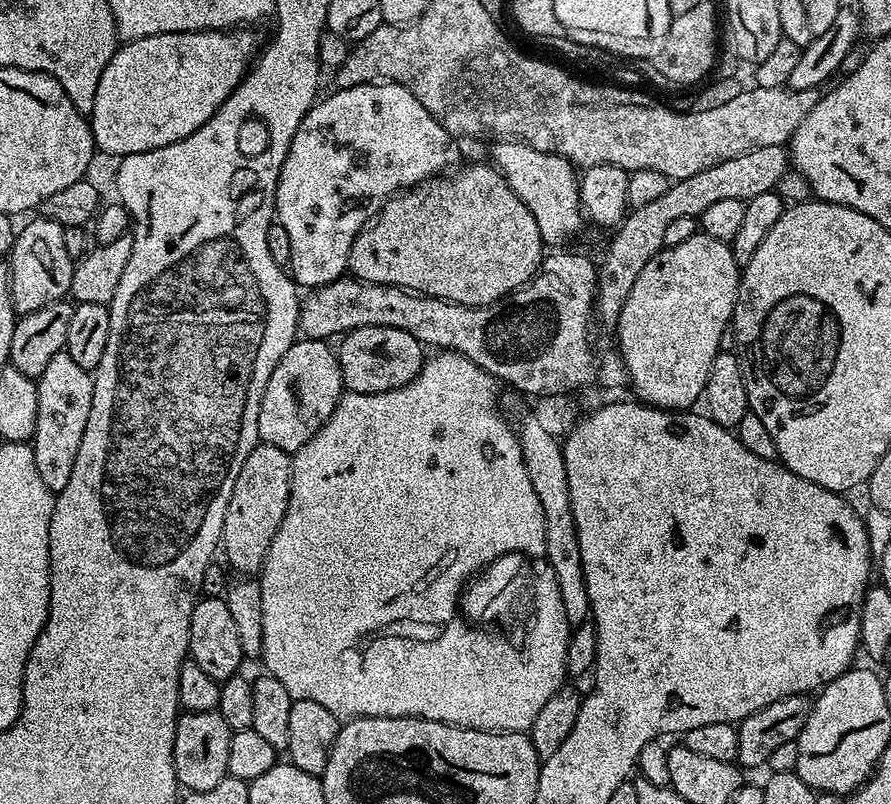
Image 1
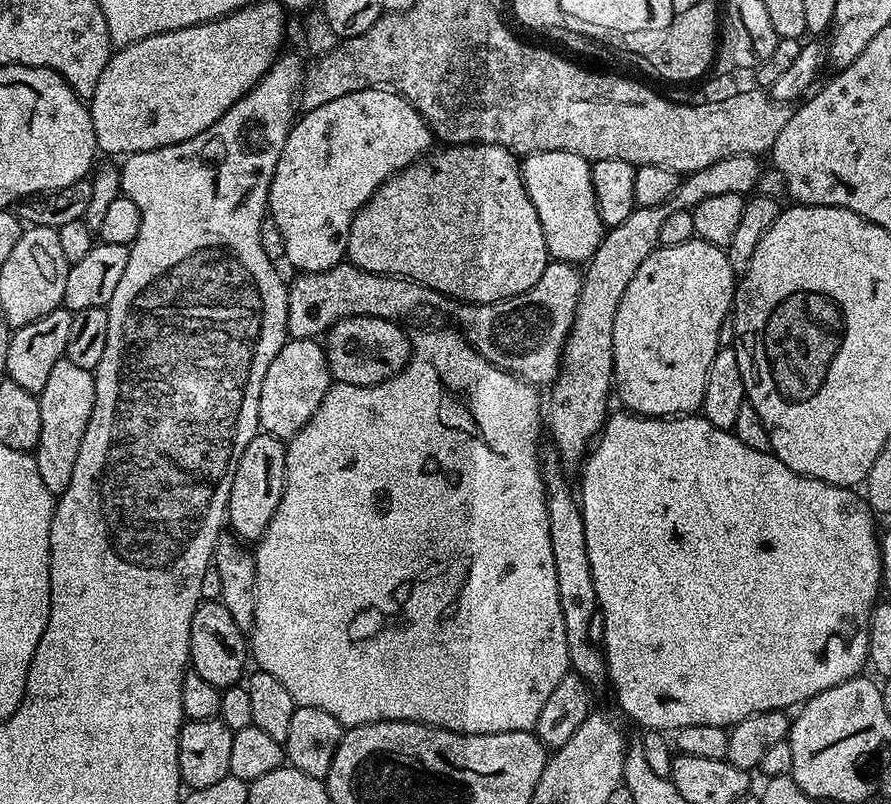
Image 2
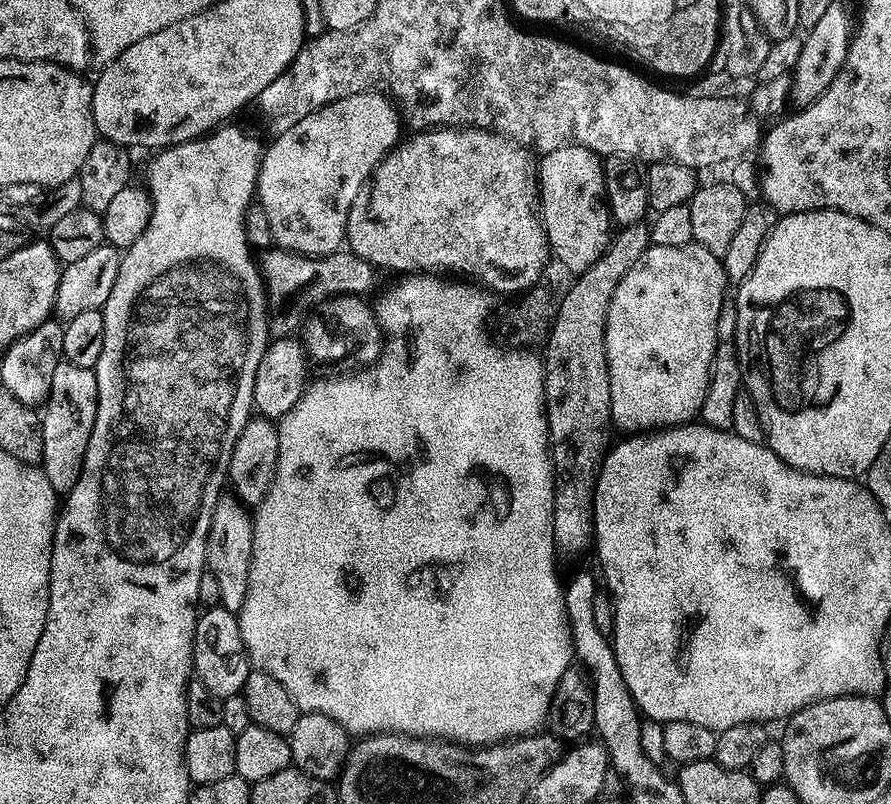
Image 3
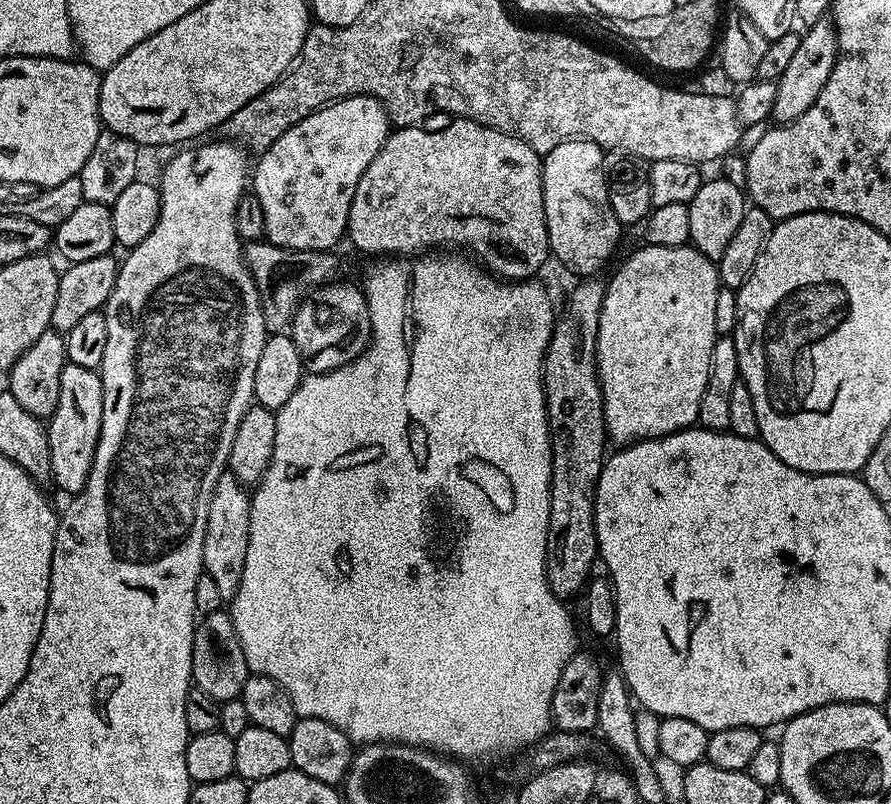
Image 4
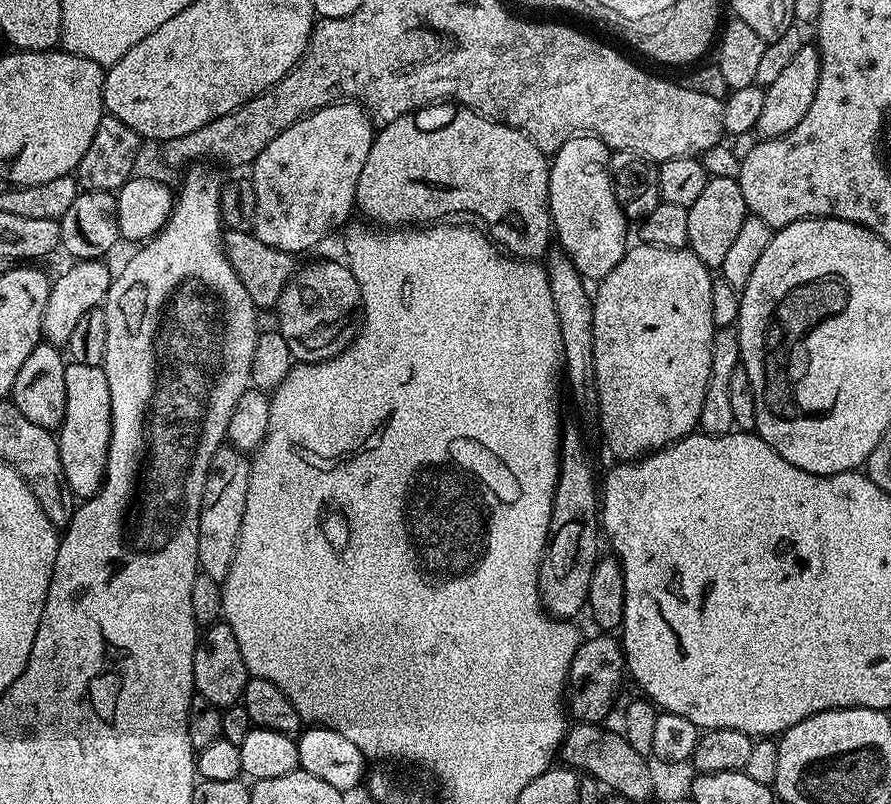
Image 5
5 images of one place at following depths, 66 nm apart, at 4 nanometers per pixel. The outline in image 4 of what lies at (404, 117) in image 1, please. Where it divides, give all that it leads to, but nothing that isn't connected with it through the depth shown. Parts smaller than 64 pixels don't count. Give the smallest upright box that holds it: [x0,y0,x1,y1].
[250,96,390,252]

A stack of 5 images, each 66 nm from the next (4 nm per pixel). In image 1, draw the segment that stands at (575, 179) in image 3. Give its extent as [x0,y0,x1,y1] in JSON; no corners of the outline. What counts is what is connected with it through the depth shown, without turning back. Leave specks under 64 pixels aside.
[491,140,586,245]

